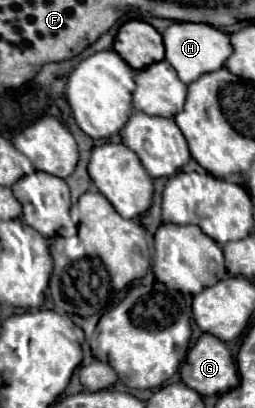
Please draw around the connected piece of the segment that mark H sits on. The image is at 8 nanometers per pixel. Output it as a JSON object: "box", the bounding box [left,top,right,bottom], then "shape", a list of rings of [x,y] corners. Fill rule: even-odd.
{"box":[163,22,233,84],"shape":[[[173,22],[163,32],[165,42],[165,60],[175,68],[179,80],[185,84],[191,84],[201,74],[215,72],[225,66],[225,60],[231,56],[233,48],[229,42],[229,36],[209,24],[191,24],[191,22]]]}

